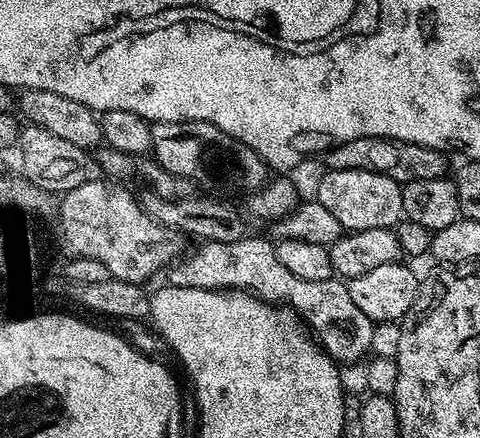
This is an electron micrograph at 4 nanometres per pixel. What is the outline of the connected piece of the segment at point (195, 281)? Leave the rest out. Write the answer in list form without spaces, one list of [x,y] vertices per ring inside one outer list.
[[[245,236],[234,244],[204,242],[201,247],[192,255],[181,257],[167,271],[167,281],[171,285],[193,286],[198,290],[243,290],[256,293],[268,302],[289,302],[298,313],[308,317],[311,333],[324,353],[340,364],[356,362],[371,351],[374,323],[354,300],[350,300],[350,292],[343,281],[315,282],[295,278],[278,264],[275,245],[264,238]]]

